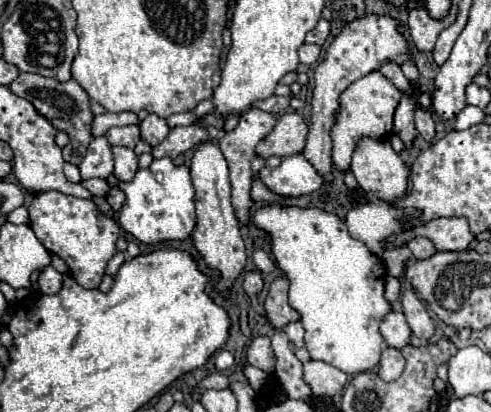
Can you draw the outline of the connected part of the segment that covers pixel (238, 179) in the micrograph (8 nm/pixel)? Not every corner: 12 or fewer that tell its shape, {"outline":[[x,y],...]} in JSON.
{"outline":[[258,108],[240,116],[220,140],[230,168],[232,204],[242,224],[250,220],[254,146],[276,116]]}

